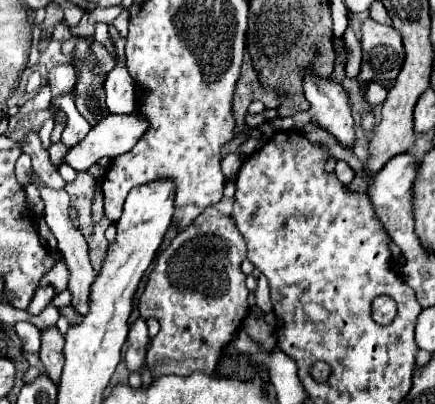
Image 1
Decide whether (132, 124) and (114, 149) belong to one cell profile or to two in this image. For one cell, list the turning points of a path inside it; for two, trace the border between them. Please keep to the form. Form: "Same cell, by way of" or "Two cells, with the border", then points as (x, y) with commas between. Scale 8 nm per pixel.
Same cell, by way of (118, 146)

